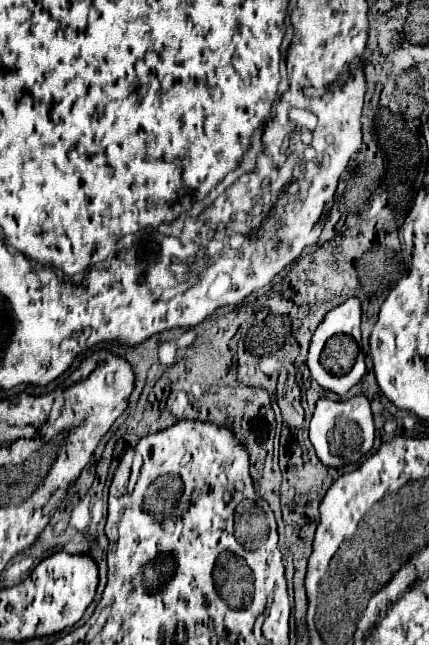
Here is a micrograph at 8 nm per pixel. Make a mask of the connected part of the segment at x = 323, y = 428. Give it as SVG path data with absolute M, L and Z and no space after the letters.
M354 396L348 402L318 400L308 426L310 442L316 450L320 462L328 468L348 468L354 466L364 454L370 452L374 444L374 422L370 412L370 402L366 396Z

